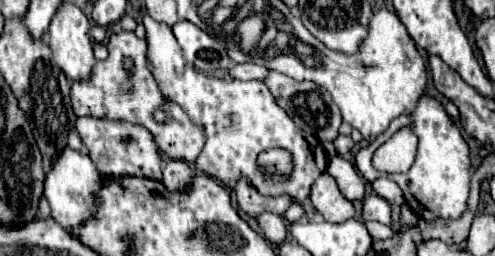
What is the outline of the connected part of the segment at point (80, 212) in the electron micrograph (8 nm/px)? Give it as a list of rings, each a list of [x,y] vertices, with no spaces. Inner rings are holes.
[[[64,148],[64,152],[56,156],[56,164],[52,164],[44,180],[44,196],[50,204],[52,216],[68,234],[72,234],[74,226],[82,224],[86,218],[92,216],[96,208],[94,194],[98,192],[102,180],[104,180],[104,174],[96,170],[96,166],[92,164],[92,160],[86,154],[76,152],[72,148]]]

